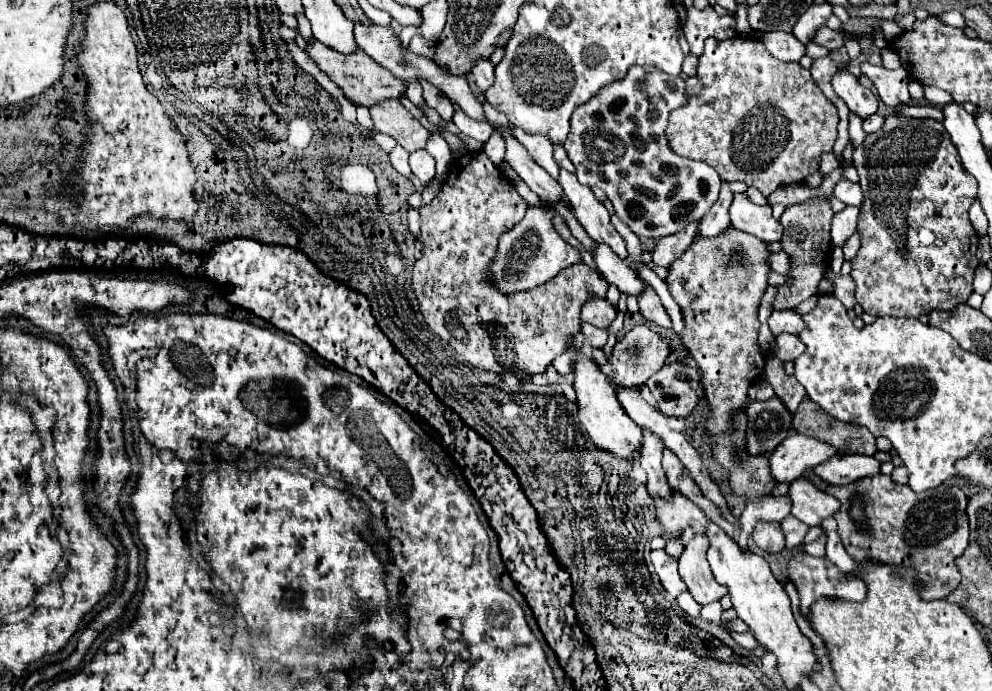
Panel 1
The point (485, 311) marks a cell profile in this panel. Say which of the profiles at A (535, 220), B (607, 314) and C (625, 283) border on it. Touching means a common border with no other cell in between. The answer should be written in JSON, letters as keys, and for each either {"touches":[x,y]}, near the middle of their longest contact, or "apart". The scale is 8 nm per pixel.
{"A":{"touches":[493,260]},"B":{"touches":[588,301]},"C":{"touches":[603,278]}}

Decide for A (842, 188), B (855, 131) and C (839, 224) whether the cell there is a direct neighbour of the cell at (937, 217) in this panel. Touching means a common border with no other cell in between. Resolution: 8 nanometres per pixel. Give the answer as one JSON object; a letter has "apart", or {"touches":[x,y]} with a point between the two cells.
{"A":{"touches":[862,193]},"B":{"touches":[861,142]},"C":{"touches":[857,218]}}

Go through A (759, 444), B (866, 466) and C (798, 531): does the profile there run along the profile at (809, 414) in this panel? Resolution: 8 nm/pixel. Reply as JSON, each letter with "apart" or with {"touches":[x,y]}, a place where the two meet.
{"A":{"touches":[792,423]},"B":{"touches":[855,453]},"C":"apart"}

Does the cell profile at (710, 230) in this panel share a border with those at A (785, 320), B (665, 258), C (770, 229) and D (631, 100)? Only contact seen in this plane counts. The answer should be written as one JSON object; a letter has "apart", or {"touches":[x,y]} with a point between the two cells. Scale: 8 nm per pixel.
{"A":"apart","B":{"touches":[697,229]},"C":{"touches":[728,212]},"D":{"touches":[713,202]}}

